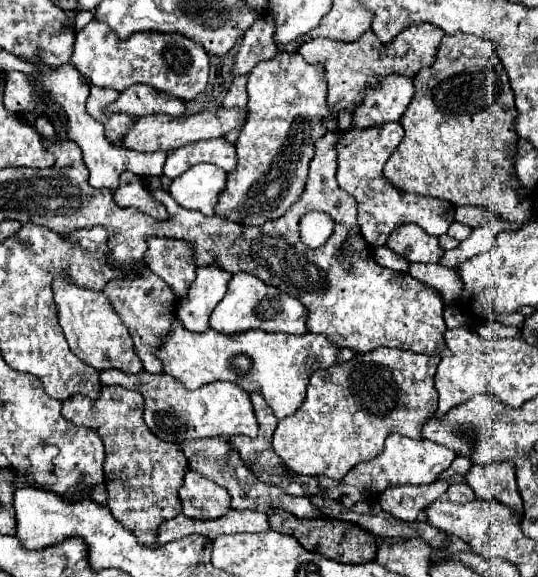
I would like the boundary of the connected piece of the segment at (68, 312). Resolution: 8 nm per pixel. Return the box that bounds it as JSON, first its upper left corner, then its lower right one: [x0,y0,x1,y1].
[54,278,142,374]

